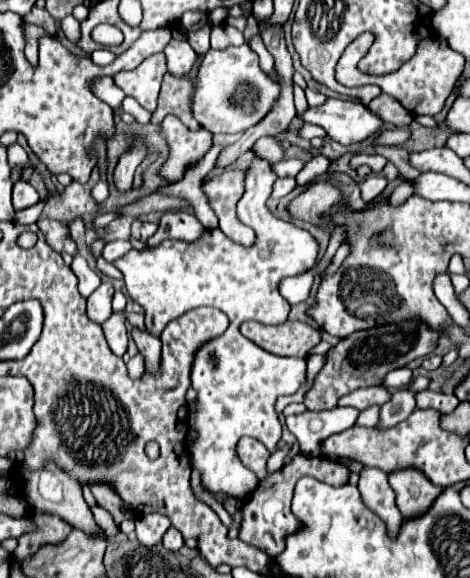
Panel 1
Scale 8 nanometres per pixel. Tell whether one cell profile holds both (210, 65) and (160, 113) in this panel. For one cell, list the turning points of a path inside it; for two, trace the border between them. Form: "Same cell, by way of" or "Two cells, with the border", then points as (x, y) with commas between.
Two cells, with the border (194, 78), (196, 85), (192, 92), (190, 106), (193, 117), (201, 125), (201, 128)

